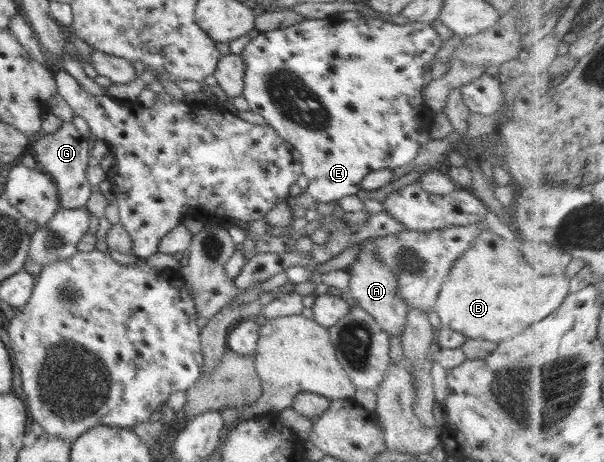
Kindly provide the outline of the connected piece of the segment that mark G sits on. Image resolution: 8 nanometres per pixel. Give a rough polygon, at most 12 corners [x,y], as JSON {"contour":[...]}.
{"contour":[[72,122],[30,143],[63,208],[85,208],[87,138]]}

